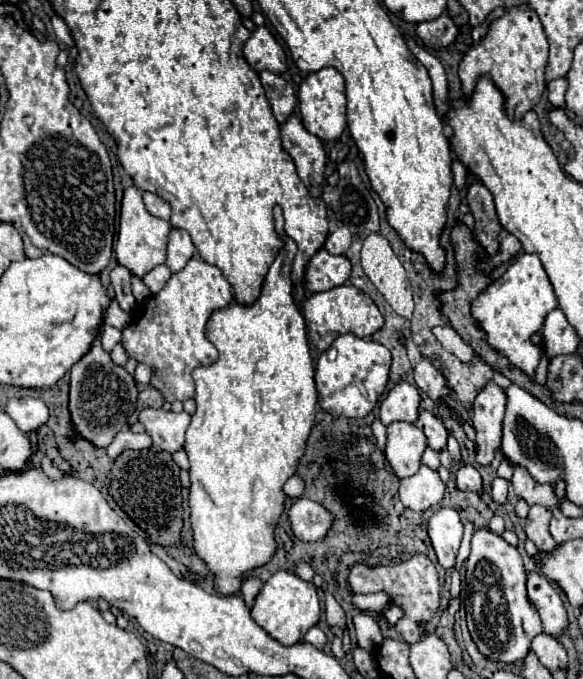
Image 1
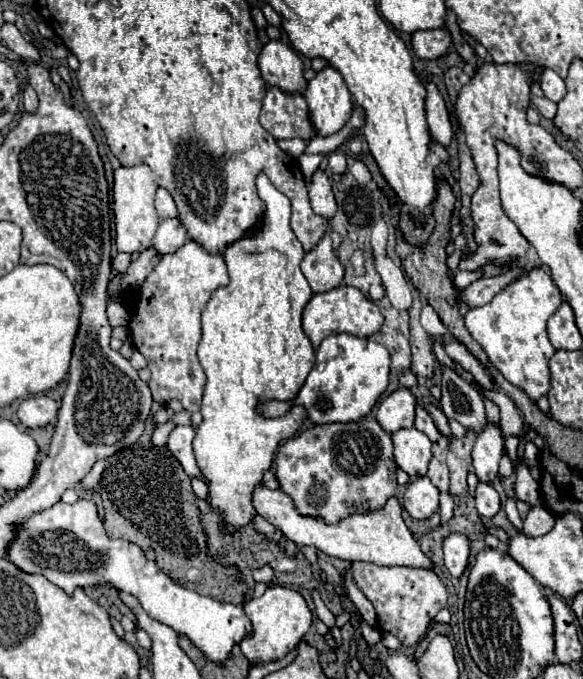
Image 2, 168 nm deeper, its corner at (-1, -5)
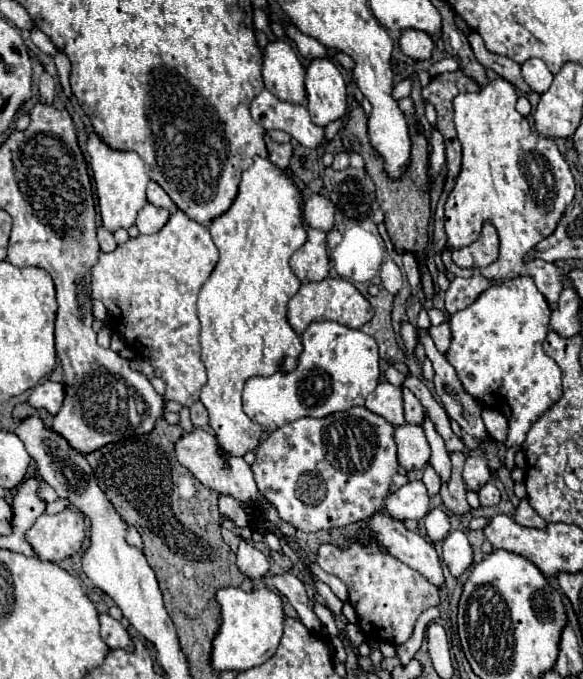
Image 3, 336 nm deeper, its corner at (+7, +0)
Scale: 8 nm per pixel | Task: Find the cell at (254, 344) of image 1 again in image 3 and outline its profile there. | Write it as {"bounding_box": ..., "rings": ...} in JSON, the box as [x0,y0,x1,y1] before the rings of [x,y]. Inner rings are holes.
{"bounding_box":[197,156,307,456],"rings":[[[255,156],[255,164],[241,172],[237,196],[227,212],[209,222],[209,232],[219,248],[219,262],[209,280],[203,284],[197,300],[197,314],[201,320],[201,360],[207,366],[207,384],[201,390],[201,402],[209,410],[209,424],[217,434],[219,446],[227,448],[231,456],[243,456],[253,450],[263,430],[241,408],[241,390],[251,376],[271,376],[279,368],[279,356],[287,356],[287,368],[299,356],[299,336],[287,322],[287,302],[297,294],[301,282],[289,268],[291,254],[307,240],[307,230],[301,222],[303,192],[295,186],[291,170],[279,168],[271,160]]]}

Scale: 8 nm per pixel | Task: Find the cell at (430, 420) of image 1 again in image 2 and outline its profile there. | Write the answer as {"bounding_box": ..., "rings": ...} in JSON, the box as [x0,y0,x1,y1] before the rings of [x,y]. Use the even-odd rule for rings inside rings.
{"bounding_box":[415,405,443,443],"rings":[[[419,405],[417,407],[417,417],[415,417],[415,429],[419,429],[419,431],[423,431],[433,443],[437,443],[443,435],[439,433],[439,429],[437,429],[437,425],[433,423],[433,419],[431,419],[431,415]]]}

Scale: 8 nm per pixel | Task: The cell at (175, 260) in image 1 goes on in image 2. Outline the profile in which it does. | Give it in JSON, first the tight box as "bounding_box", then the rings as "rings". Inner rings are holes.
{"bounding_box":[153,219,187,255],"rings":[[[179,219],[161,221],[161,225],[153,237],[153,247],[159,251],[159,255],[175,253],[185,243],[187,243],[187,231],[179,223]]]}

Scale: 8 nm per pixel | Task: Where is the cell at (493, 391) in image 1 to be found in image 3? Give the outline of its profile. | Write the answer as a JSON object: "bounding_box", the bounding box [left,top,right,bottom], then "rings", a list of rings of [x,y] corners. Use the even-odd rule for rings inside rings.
{"bounding_box":[463,450,491,492],"rings":[[[471,450],[467,454],[465,466],[463,466],[463,482],[465,482],[465,486],[469,490],[477,492],[489,480],[491,480],[491,474],[489,474],[489,466],[487,466],[487,460],[485,460],[483,452],[481,450]]]}

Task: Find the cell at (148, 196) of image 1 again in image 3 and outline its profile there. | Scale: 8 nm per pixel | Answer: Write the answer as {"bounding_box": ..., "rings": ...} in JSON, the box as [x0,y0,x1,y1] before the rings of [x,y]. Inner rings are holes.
{"bounding_box":[147,182,175,210],"rings":[[[149,182],[147,186],[147,200],[159,208],[167,208],[167,210],[175,210],[173,200],[167,196],[167,192],[157,184],[157,182]]]}

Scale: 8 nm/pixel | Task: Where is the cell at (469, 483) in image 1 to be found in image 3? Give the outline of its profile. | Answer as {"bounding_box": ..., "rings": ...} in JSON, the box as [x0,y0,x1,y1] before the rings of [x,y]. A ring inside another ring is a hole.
{"bounding_box":[477,482,501,506],"rings":[[[491,482],[485,484],[477,494],[479,494],[481,506],[495,506],[495,504],[499,504],[499,500],[501,500],[501,494],[499,494],[497,486],[493,486]]]}

